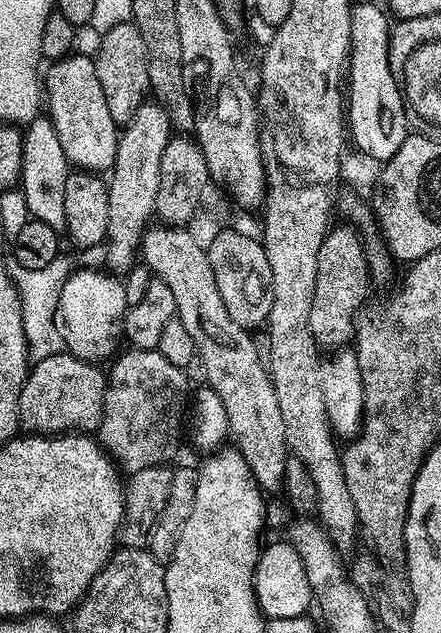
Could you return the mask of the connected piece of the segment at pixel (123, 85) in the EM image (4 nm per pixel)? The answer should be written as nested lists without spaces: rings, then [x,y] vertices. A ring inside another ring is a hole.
[[[129,20],[99,35],[100,47],[94,53],[98,81],[102,84],[110,114],[118,124],[127,124],[143,106],[150,94],[146,44],[142,44],[142,32],[135,21]]]

